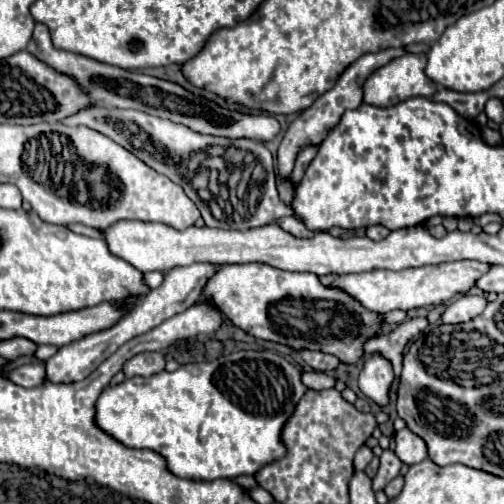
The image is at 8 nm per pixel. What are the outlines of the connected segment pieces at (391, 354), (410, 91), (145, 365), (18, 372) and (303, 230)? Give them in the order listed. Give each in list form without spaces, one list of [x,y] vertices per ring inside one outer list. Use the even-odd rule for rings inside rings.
[[[416,317],[416,319],[408,321],[408,323],[398,325],[388,335],[380,335],[380,337],[368,341],[364,345],[364,351],[370,353],[370,355],[386,357],[392,363],[392,367],[394,367],[396,378],[399,378],[400,371],[402,371],[402,349],[404,349],[404,345],[412,339],[412,333],[416,335],[418,331],[422,331],[426,327],[428,327],[426,319],[424,317]]]
[[[404,53],[402,57],[392,59],[388,65],[374,71],[364,83],[364,103],[376,107],[390,107],[410,97],[432,97],[436,93],[436,83],[426,77],[426,53]]]
[[[150,351],[138,353],[122,365],[122,373],[126,377],[136,377],[136,375],[150,377],[150,375],[156,375],[160,371],[164,371],[164,355],[162,353],[150,353]]]
[[[30,363],[30,365],[22,365],[14,371],[10,371],[6,375],[8,379],[12,379],[14,383],[22,385],[22,387],[38,387],[42,383],[46,383],[46,371],[42,363]]]
[[[284,217],[284,219],[280,219],[278,223],[280,223],[280,227],[282,227],[284,231],[288,231],[288,233],[294,235],[294,237],[312,237],[312,235],[314,235],[314,233],[312,233],[302,221],[298,221],[296,217]]]

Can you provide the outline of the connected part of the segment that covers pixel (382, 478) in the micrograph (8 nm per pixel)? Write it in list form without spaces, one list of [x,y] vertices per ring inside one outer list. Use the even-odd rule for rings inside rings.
[[[386,449],[386,451],[380,455],[380,469],[378,469],[376,477],[372,479],[374,491],[384,489],[386,483],[392,481],[392,479],[400,473],[400,467],[402,467],[402,461],[396,457],[396,453],[390,451],[390,449]]]

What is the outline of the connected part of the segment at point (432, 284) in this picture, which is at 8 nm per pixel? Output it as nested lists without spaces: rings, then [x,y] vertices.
[[[448,261],[438,265],[424,265],[418,269],[402,269],[402,271],[390,271],[390,269],[376,269],[366,273],[352,273],[338,277],[332,285],[340,287],[342,291],[348,291],[354,299],[364,303],[370,311],[388,313],[394,309],[418,309],[418,307],[436,307],[440,303],[450,301],[456,295],[468,293],[476,281],[490,269],[488,263],[480,261]]]

